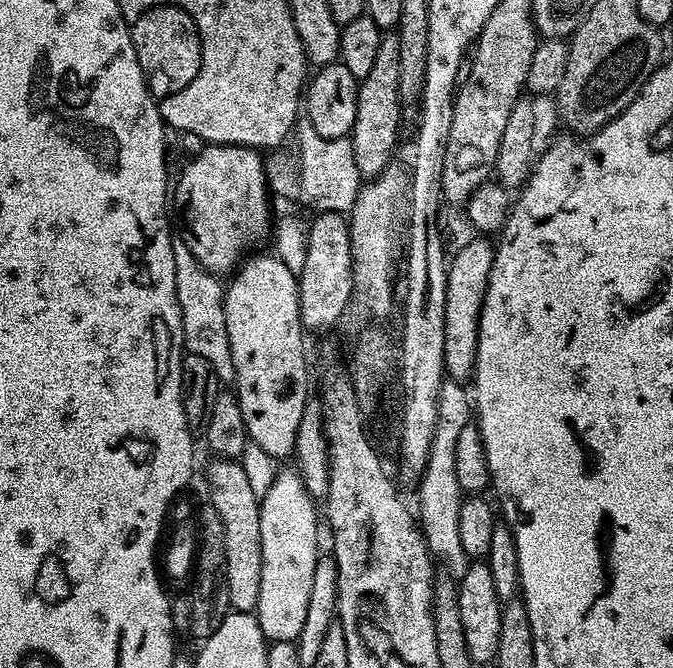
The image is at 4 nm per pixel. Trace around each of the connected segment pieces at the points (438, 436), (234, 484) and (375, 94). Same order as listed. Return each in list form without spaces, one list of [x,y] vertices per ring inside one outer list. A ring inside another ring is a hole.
[[[445,379],[438,394],[438,424],[434,426],[434,440],[430,442],[426,470],[415,489],[418,512],[418,527],[428,550],[438,561],[445,573],[459,582],[466,574],[470,557],[462,550],[462,541],[458,535],[458,510],[462,493],[454,471],[454,450],[458,443],[458,434],[462,426],[470,422],[470,392],[461,381]]]
[[[213,459],[208,468],[208,496],[210,506],[222,518],[226,542],[226,582],[228,602],[235,611],[255,613],[258,606],[258,586],[262,586],[262,526],[260,501],[250,490],[246,470],[239,459]]]
[[[381,35],[378,46],[378,58],[374,58],[374,67],[364,80],[359,81],[358,110],[354,126],[350,133],[353,144],[354,161],[357,162],[361,177],[374,178],[393,159],[392,150],[400,134],[400,82],[398,35]]]

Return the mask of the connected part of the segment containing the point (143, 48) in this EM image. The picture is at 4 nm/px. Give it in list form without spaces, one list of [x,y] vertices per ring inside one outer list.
[[[157,4],[131,23],[131,40],[153,99],[173,96],[194,80],[201,69],[201,38],[197,24],[184,8]]]

